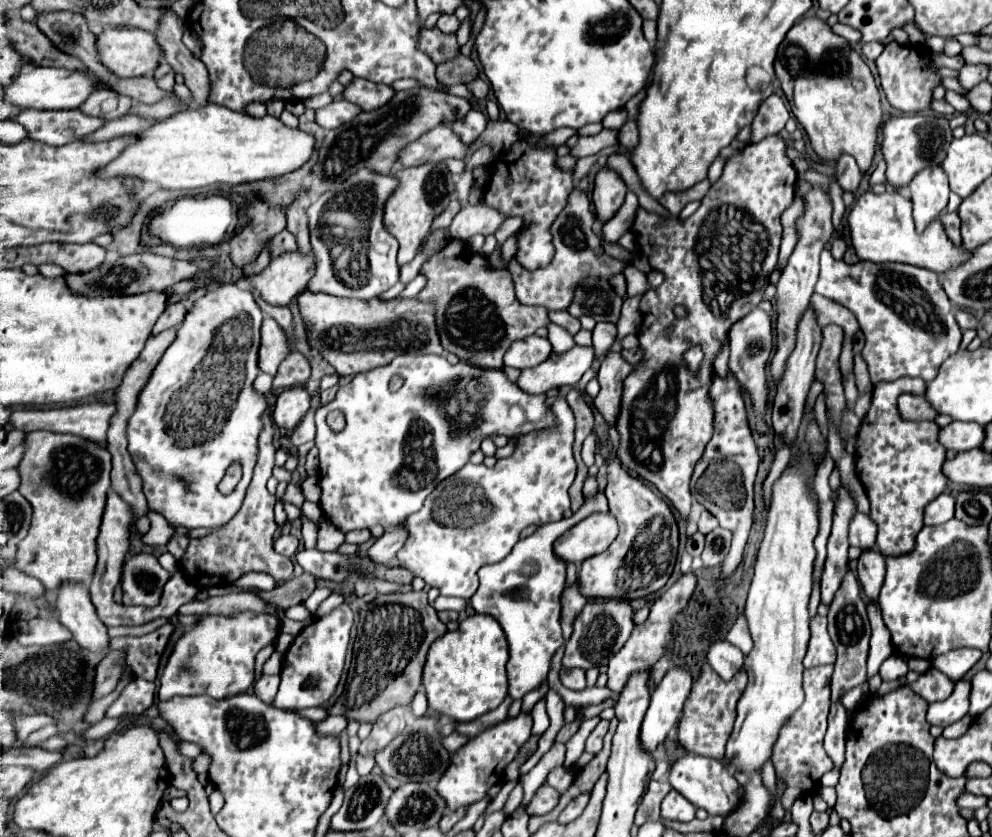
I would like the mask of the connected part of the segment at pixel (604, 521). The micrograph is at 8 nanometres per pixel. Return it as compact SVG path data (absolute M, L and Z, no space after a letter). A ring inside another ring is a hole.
M592 514L556 540L556 556L560 556L564 562L580 564L586 558L604 552L616 536L618 526L614 516Z

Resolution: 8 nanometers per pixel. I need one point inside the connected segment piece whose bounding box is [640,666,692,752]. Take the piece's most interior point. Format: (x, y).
(667, 700)

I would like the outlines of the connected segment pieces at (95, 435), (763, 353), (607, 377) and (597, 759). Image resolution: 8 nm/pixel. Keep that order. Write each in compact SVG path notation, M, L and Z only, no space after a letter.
M90 402L90 404L78 404L68 408L46 408L46 410L16 410L10 418L10 422L24 432L30 430L50 430L50 432L64 432L64 434L76 434L84 436L88 440L96 440L98 444L106 444L106 432L110 418L116 414L116 404L104 404L104 402Z
M756 308L752 310L748 316L744 316L740 322L736 322L730 330L730 360L728 360L728 368L730 374L736 378L736 382L750 394L752 406L754 406L754 414L756 416L764 416L766 414L766 400L768 400L768 386L766 386L766 366L768 360L772 356L772 348L774 348L774 338L772 338L772 322L770 316Z
M608 352L602 360L598 382L600 394L594 398L594 406L604 416L608 426L614 426L618 410L620 410L620 396L622 396L622 382L634 368L622 358L620 352Z
M614 718L612 724L610 724L608 734L606 734L606 738L604 738L604 748L602 748L582 770L576 772L572 786L560 796L560 802L558 802L556 810L552 810L552 820L556 820L556 818L560 816L560 812L566 808L566 804L568 804L572 798L576 798L576 796L582 794L582 792L590 792L592 786L596 784L596 780L600 778L600 774L606 770L606 762L608 762L608 758L610 758L610 744L612 744L612 736L614 736L616 724L618 724L618 720Z

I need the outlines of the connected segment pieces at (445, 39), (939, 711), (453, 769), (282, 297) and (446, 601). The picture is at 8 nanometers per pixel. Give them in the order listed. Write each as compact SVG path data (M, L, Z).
M422 28L420 50L426 52L436 64L460 54L456 34L444 34L438 28Z
M958 680L950 698L928 706L928 716L926 716L928 722L944 728L944 726L960 720L962 716L966 716L968 706L970 706L970 688L972 686L968 680Z
M520 712L516 718L504 720L496 726L488 728L482 736L472 738L458 752L454 752L450 768L446 770L446 774L440 778L440 782L436 786L440 796L446 798L448 808L456 810L460 806L482 800L490 786L502 782L506 766L514 760L520 746L530 738L530 734L532 734L532 718L530 718L530 714Z
M286 252L272 258L272 262L256 276L248 278L254 294L264 298L274 306L288 306L294 296L306 290L310 278L314 276L316 256L314 252Z
M438 596L436 598L436 610L456 610L456 612L462 612L466 610L468 606L468 600L460 600L460 598L444 598L444 596Z

